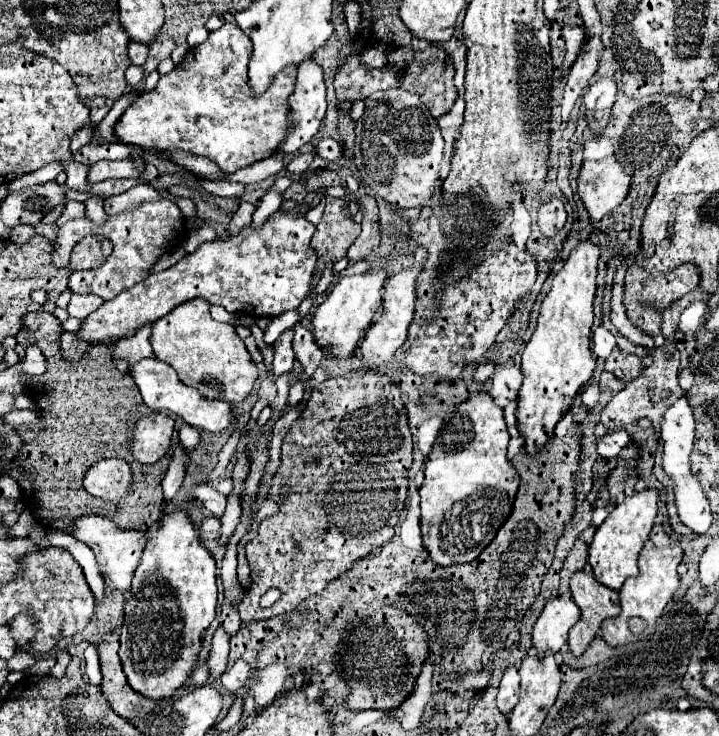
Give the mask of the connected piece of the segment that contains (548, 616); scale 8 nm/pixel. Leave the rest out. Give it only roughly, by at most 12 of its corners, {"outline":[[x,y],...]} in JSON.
{"outline":[[547,600],[531,634],[539,656],[559,652],[581,610]]}

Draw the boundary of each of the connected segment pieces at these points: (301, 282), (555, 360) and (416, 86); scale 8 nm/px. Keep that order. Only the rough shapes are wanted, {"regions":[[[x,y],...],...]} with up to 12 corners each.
{"regions":[[[307,206],[201,244],[77,330],[119,340],[203,298],[251,318],[309,292]],[[599,248],[571,252],[523,350],[517,428],[549,442],[593,376]],[[431,44],[413,52],[399,86],[433,118],[453,108],[453,60]]]}

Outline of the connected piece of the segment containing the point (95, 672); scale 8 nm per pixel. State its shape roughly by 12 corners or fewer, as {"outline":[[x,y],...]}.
{"outline":[[97,644],[85,650],[85,674],[91,684],[101,684]]}

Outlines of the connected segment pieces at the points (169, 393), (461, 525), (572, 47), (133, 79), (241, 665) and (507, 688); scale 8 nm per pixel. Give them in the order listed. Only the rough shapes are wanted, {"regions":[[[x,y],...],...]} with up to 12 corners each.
{"regions":[[[157,358],[129,368],[143,402],[209,432],[233,420],[227,402],[205,398]],[[485,392],[441,426],[419,488],[435,564],[475,560],[519,474]],[[563,28],[567,42],[563,70],[569,70],[583,46],[583,28]],[[143,66],[127,68],[125,78],[129,86],[135,86],[145,76]],[[237,660],[221,676],[229,692],[243,688],[251,678],[249,662]],[[515,666],[503,674],[497,708],[507,716],[519,700]]]}

